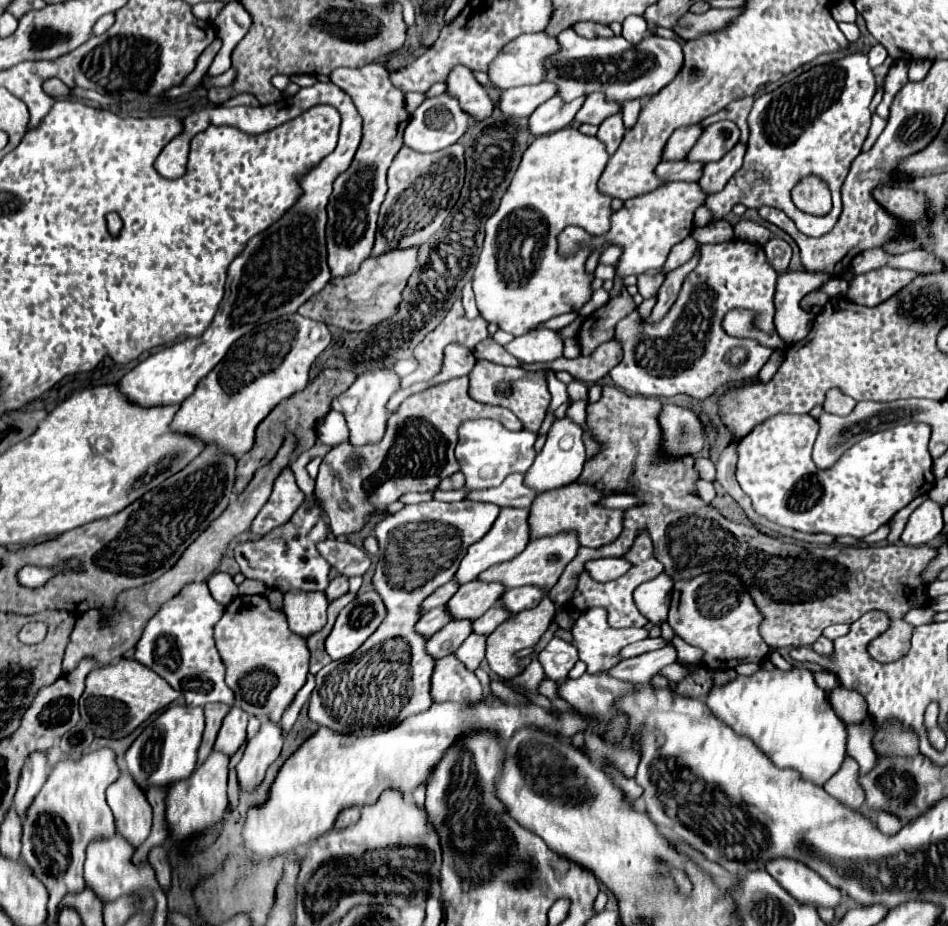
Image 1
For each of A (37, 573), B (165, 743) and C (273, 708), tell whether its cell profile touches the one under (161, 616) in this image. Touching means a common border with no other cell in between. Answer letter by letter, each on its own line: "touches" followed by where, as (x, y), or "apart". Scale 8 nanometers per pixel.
A: apart
B: touches (193, 706)
C: touches (220, 656)

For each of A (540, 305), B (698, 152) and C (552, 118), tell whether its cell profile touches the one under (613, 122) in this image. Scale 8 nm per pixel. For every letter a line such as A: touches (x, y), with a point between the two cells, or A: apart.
A: touches (604, 144)
B: apart
C: apart

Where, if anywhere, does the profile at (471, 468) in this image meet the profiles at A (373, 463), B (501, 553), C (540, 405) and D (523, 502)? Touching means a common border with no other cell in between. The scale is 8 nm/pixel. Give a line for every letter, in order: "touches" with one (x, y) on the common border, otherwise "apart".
A: touches (474, 419)
B: apart
C: touches (529, 430)
D: touches (496, 485)

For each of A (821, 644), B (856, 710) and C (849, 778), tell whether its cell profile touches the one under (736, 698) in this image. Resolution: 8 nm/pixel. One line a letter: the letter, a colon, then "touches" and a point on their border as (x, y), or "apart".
A: apart
B: touches (834, 709)
C: touches (837, 770)

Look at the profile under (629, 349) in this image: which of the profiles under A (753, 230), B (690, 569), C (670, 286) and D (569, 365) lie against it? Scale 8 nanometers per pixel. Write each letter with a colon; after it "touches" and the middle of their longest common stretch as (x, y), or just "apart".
A: touches (749, 242)
B: touches (637, 394)
C: touches (679, 290)
D: touches (619, 358)

